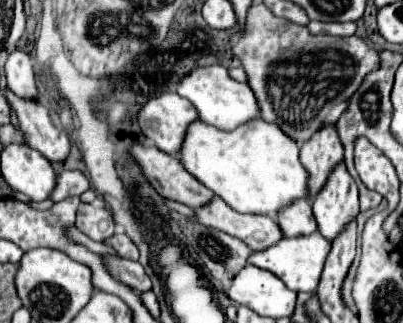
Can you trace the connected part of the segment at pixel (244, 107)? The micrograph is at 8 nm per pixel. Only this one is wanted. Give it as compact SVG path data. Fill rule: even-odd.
M209 66L209 68L193 70L193 74L189 74L181 80L177 94L187 98L197 108L201 122L211 124L219 130L227 130L227 132L235 130L259 116L259 102L253 94L251 86L247 82L233 80L225 66Z

